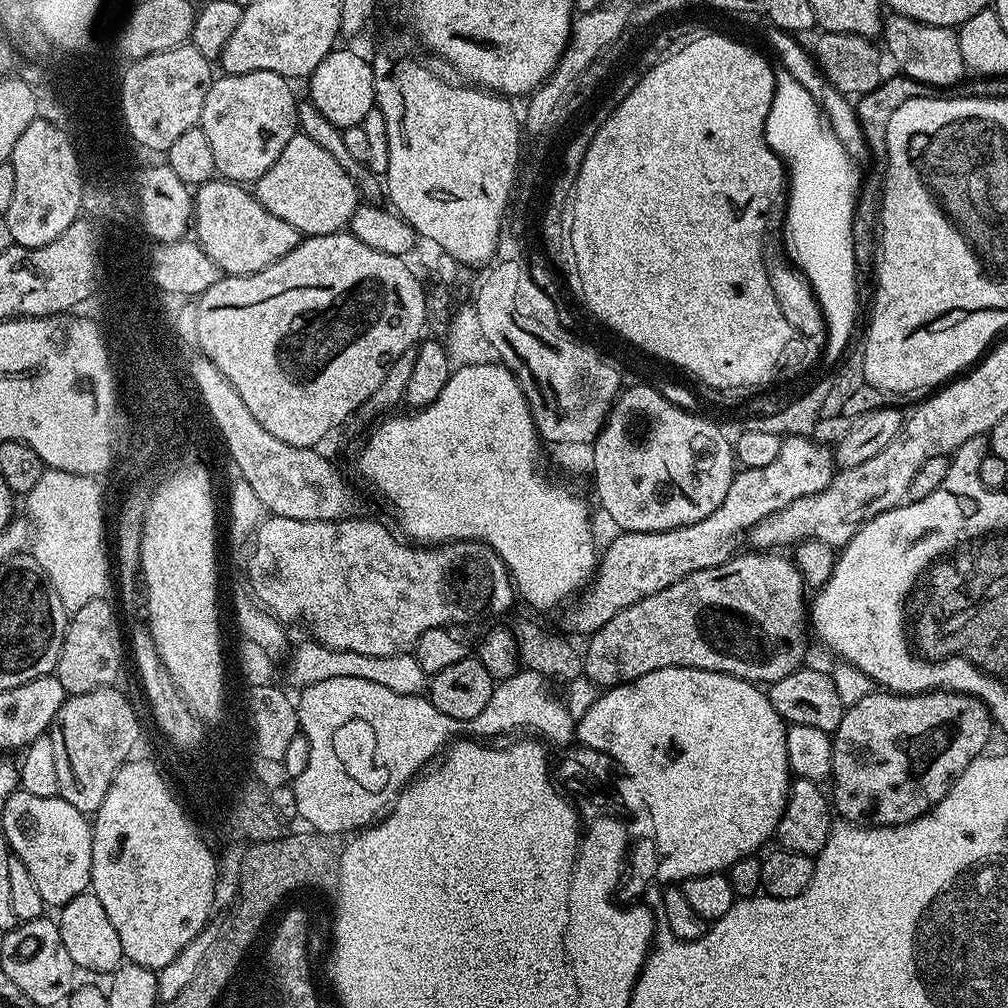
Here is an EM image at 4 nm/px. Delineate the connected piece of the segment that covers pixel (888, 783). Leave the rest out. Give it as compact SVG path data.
M873 690L869 693L868 696L862 698L858 702L854 702L853 705L845 707L844 709L844 717L842 718L842 722L838 727L836 727L836 731L831 733L832 740L832 772L830 775L831 782L833 781L836 785L833 786L832 792L830 788L830 800L834 805L835 811L839 813L841 817L845 820L851 820L853 824L862 824L865 826L871 826L874 828L885 828L886 826L894 826L895 824L909 824L911 820L916 820L922 814L926 814L930 811L936 803L942 798L946 798L946 794L950 790L950 786L952 783L959 778L962 774L962 770L966 770L966 766L970 766L970 762L975 760L977 756L981 755L985 751L984 748L988 744L988 739L991 738L992 732L994 733L994 721L990 713L988 713L988 708L985 704L982 703L980 699L976 696L967 696L964 692L950 692L947 690L937 690L935 692L919 692L918 694L914 694L913 696L902 696L898 692L889 692L887 690Z

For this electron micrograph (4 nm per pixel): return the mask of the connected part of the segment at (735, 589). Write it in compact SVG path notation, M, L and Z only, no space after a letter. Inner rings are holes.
M737 554L732 557L731 560L727 560L722 566L717 568L711 568L710 570L698 570L692 572L686 578L682 578L678 582L674 582L674 586L666 586L666 590L658 590L658 594L650 594L646 598L642 598L638 602L634 602L634 606L626 606L626 610L622 610L618 614L614 614L614 618L610 618L610 622L606 622L606 626L602 626L596 632L593 632L591 636L587 637L586 644L588 649L583 649L583 675L592 679L594 683L601 684L601 689L607 690L610 688L617 688L620 684L626 684L629 680L637 680L642 678L642 674L650 674L654 670L662 670L663 668L697 668L698 670L710 670L711 672L725 672L728 676L737 676L743 680L751 680L760 686L767 686L773 684L778 678L786 678L786 674L790 674L794 669L801 667L805 663L804 655L808 652L808 636L810 640L810 608L806 603L806 596L804 600L804 590L806 591L806 583L804 578L801 576L798 569L794 565L793 561L786 555L776 556L780 554L752 554L756 556L743 556L743 554Z

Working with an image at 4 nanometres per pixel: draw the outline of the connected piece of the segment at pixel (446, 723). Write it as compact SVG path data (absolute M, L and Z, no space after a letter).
M353 676L350 678L326 678L326 682L307 685L301 692L304 693L301 694L300 700L298 696L295 701L296 718L299 731L303 732L305 738L310 742L310 762L306 762L306 770L302 770L302 774L295 776L290 786L294 790L296 799L295 815L300 815L308 823L307 827L314 832L350 832L369 827L395 801L401 789L412 783L417 773L425 767L423 764L427 760L435 761L437 759L436 751L439 748L447 749L453 743L454 738L461 735L461 733L459 734L460 728L462 728L461 721L450 718L450 714L442 714L433 706L431 699L425 698L423 695L394 694L394 690L386 690L386 686L378 686L378 682L366 682L366 678L354 678Z

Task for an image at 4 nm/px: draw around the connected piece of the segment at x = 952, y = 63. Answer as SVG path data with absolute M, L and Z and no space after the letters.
M895 14L885 15L884 18L884 27L882 29L882 41L884 40L883 47L886 49L888 47L888 52L892 55L892 60L897 64L899 71L903 73L903 75L909 76L910 78L914 78L918 82L922 82L923 84L927 84L929 88L933 90L948 90L948 89L940 89L940 88L948 88L951 84L956 84L959 82L963 76L966 76L966 69L964 67L964 63L962 62L962 46L958 46L958 35L953 29L943 28L942 26L930 26L929 24L923 24L922 22L918 22L914 18L906 18L905 16L898 16Z

